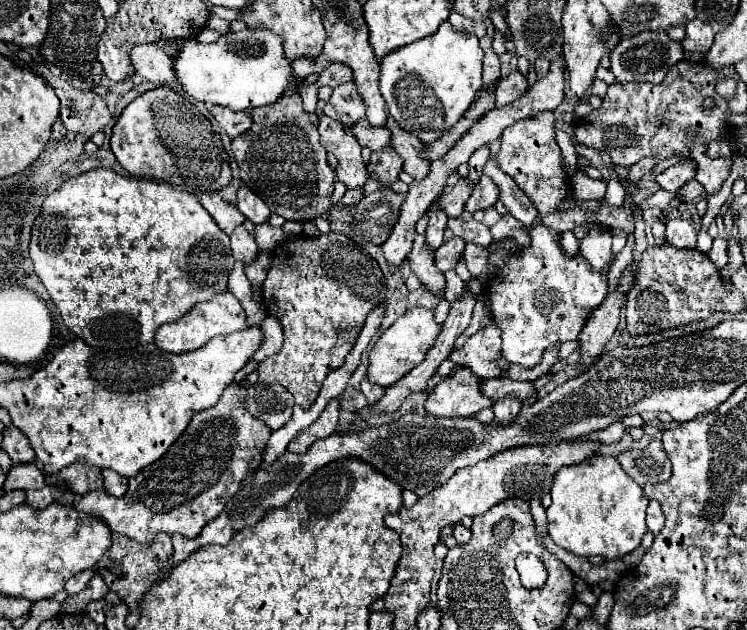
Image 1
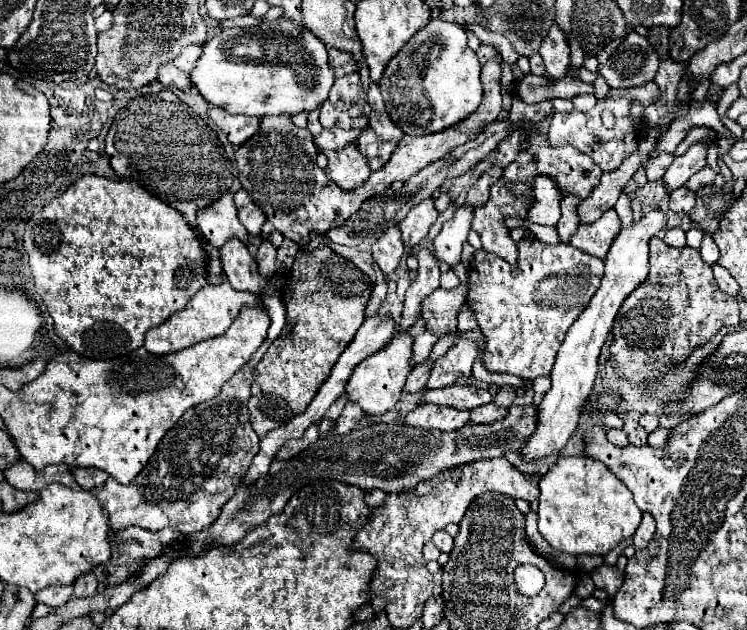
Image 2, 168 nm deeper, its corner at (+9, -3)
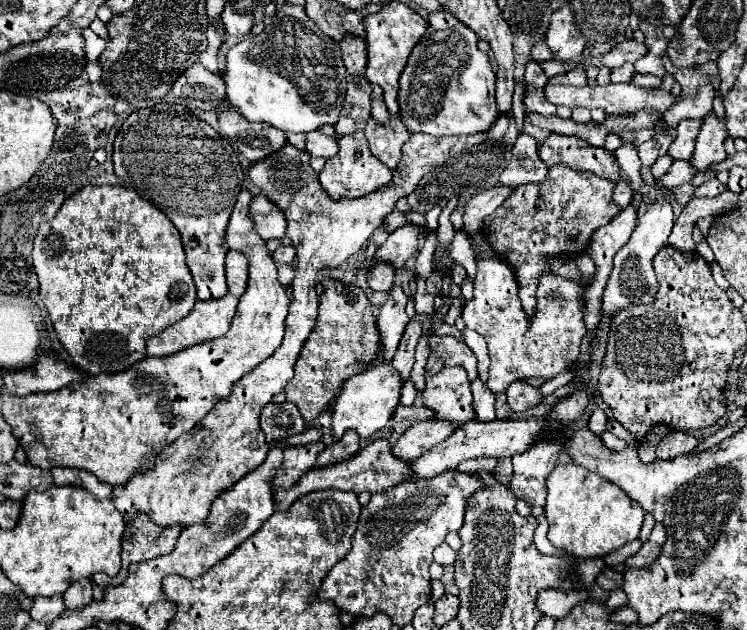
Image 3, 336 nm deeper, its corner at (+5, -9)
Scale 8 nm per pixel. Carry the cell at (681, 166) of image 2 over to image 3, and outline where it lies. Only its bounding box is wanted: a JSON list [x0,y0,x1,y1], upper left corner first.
[690,114,728,172]

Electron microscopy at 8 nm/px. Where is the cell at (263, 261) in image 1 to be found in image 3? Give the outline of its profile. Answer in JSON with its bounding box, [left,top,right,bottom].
[272,246,296,264]

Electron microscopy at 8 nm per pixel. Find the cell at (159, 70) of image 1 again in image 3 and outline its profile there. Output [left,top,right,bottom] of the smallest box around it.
[172,64,224,106]

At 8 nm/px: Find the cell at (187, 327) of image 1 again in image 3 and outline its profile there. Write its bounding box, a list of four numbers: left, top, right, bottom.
[146,294,238,356]

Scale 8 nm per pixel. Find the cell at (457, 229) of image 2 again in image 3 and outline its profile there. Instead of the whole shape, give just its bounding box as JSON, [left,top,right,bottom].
[464,184,514,234]

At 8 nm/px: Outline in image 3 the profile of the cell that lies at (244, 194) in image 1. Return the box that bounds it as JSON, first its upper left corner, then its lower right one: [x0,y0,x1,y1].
[250,196,286,240]

